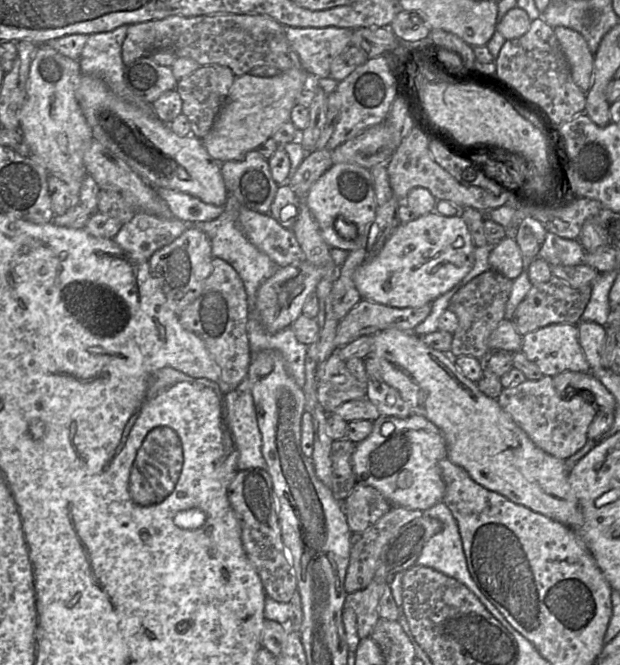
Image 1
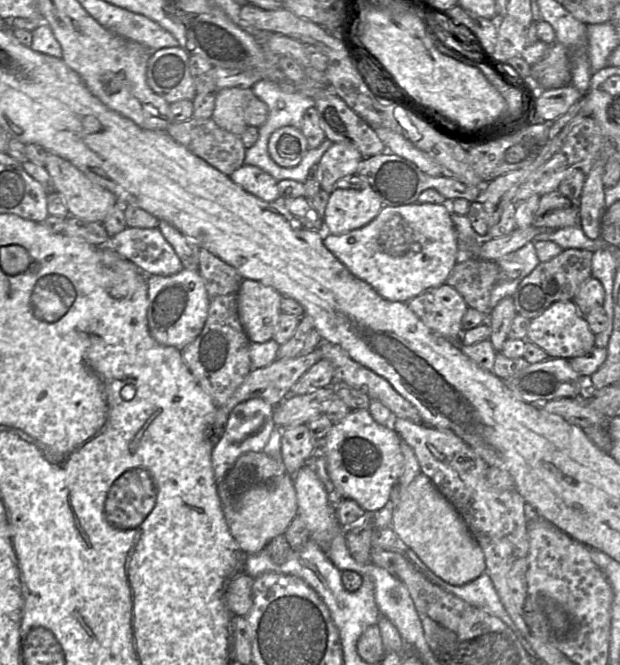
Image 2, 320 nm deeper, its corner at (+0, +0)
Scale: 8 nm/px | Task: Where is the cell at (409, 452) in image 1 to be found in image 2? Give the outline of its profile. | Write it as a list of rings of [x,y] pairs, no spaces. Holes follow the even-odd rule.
[[[367,409],[351,410],[342,420],[333,423],[322,442],[327,470],[344,498],[356,501],[367,513],[376,513],[390,500],[391,491],[403,470],[401,437],[391,425],[376,422]]]

